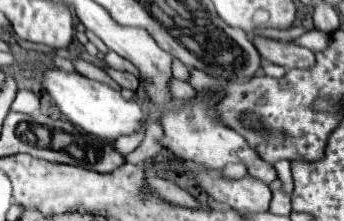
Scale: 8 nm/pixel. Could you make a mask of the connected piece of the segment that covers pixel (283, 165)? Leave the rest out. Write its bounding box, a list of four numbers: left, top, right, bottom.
[274,160,294,196]

